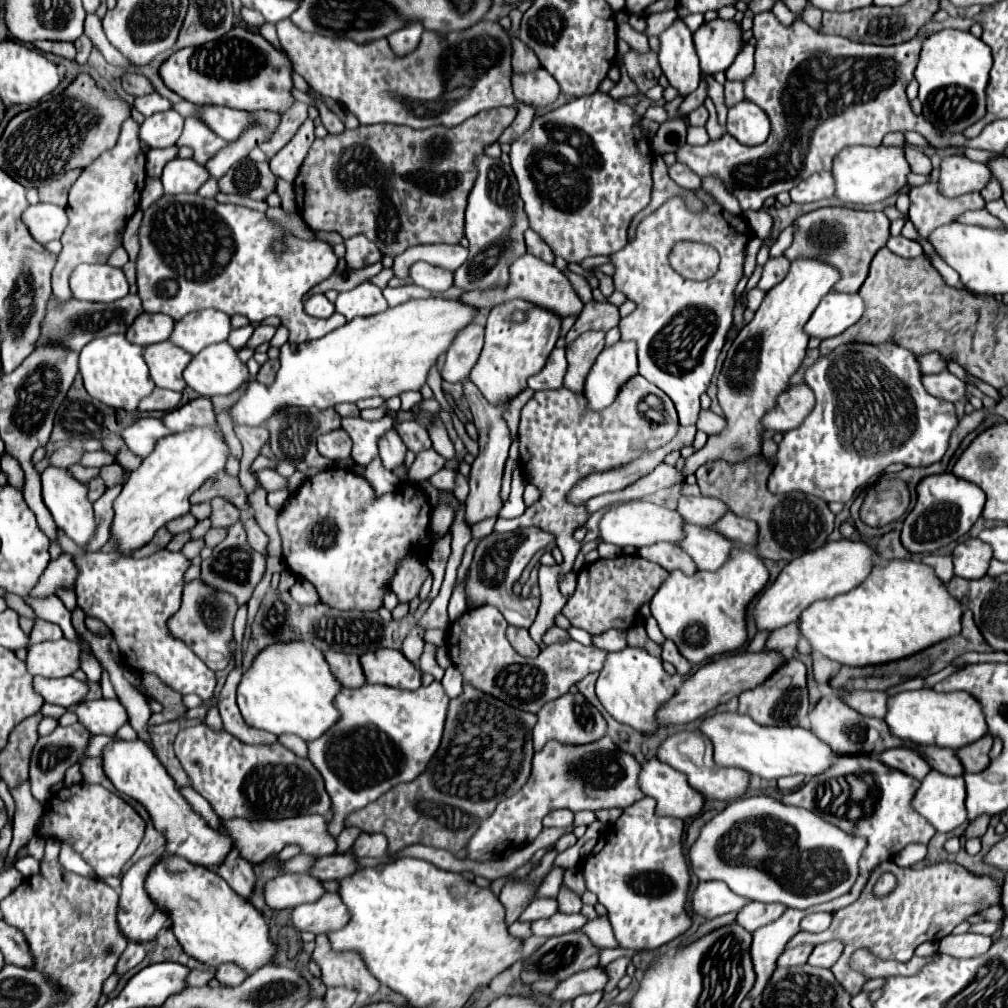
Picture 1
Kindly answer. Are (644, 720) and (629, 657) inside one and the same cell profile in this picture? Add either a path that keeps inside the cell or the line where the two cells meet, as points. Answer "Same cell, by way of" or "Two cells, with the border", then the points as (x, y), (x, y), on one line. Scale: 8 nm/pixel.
Same cell, by way of (629, 699)

